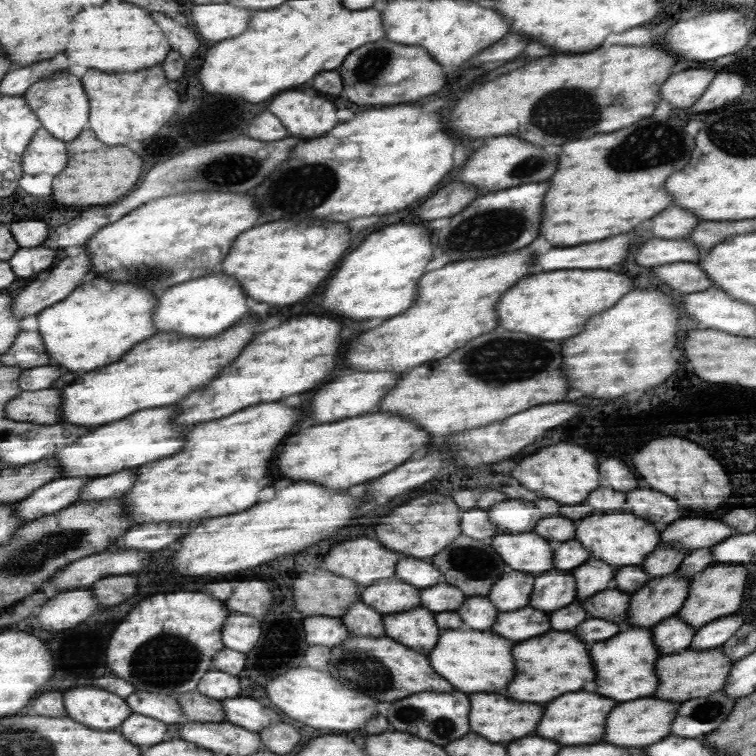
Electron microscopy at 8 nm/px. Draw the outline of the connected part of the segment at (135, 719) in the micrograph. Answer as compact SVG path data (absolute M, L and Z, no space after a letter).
M140 714L130 716L126 724L122 724L122 736L138 746L152 746L162 742L164 734L168 732L168 725L154 718L146 718Z

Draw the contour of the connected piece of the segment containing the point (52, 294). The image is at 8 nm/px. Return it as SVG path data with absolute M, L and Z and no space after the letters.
M86 252L74 257L67 256L50 272L46 280L34 280L18 294L14 294L10 312L14 312L16 318L26 318L42 312L44 308L64 300L88 274L88 270L90 260Z

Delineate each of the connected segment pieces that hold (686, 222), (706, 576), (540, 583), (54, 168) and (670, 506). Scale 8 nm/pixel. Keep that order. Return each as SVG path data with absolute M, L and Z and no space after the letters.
M672 206L672 208L666 208L666 212L662 212L662 216L656 216L652 220L650 232L656 238L682 240L692 232L692 228L696 224L698 224L698 218L692 212Z
M710 564L697 572L690 580L686 601L677 612L678 616L694 628L706 626L712 620L734 615L742 604L748 580L748 569L740 564Z
M552 569L552 572L536 576L530 606L542 612L554 612L570 606L576 600L574 576L568 571Z
M40 127L33 142L30 142L28 150L22 158L22 167L26 174L38 176L38 174L60 174L66 168L68 152L63 140L58 140L52 133Z
M648 488L626 492L626 504L622 506L620 512L630 512L636 516L642 516L644 520L664 522L664 524L670 524L684 514L678 510L678 504L674 498Z

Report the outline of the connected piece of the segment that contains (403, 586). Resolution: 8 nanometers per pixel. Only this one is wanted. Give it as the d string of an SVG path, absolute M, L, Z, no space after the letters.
M380 580L364 588L362 602L370 604L370 608L378 608L378 612L404 612L410 608L420 607L418 588L402 582L402 580Z

